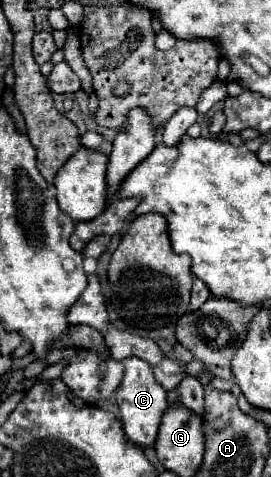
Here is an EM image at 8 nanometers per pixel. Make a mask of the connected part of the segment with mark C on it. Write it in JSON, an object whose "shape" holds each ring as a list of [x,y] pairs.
{"shape":[[[124,359],[122,363],[126,367],[126,373],[116,391],[116,399],[118,399],[118,407],[122,415],[122,429],[124,429],[126,439],[132,445],[140,449],[148,449],[156,443],[160,419],[164,411],[168,409],[166,391],[164,387],[160,387],[160,383],[156,383],[156,379],[152,379],[152,365],[144,363],[142,359]]]}

